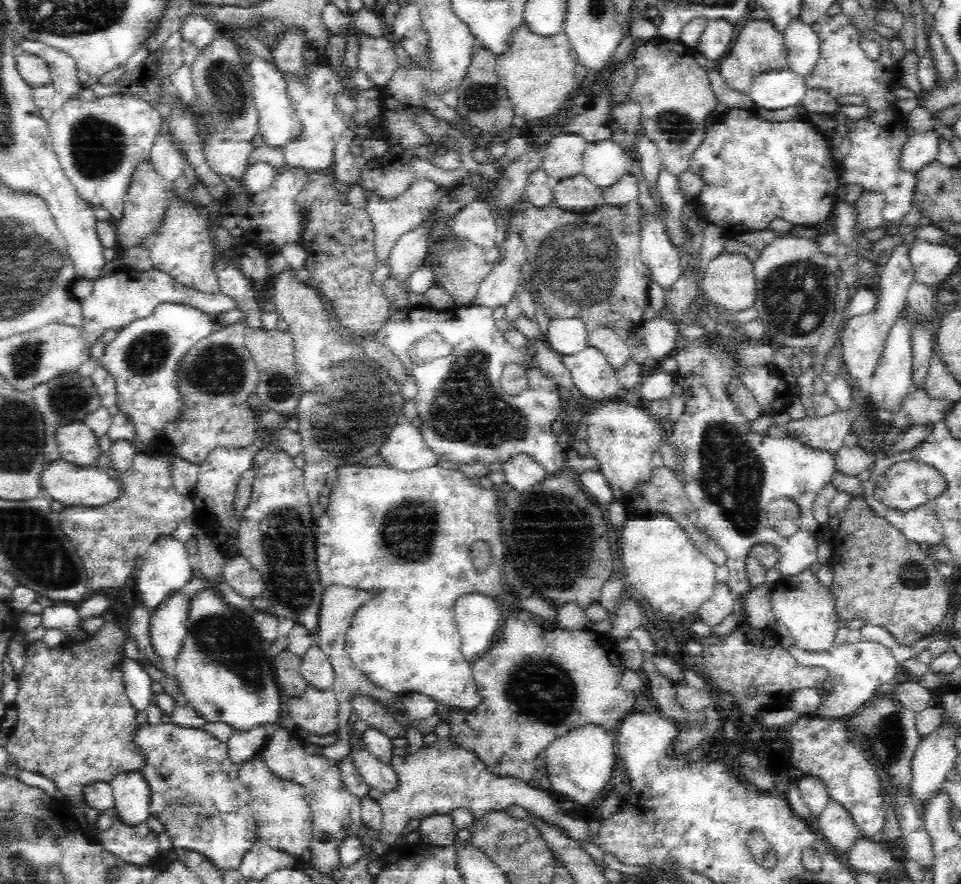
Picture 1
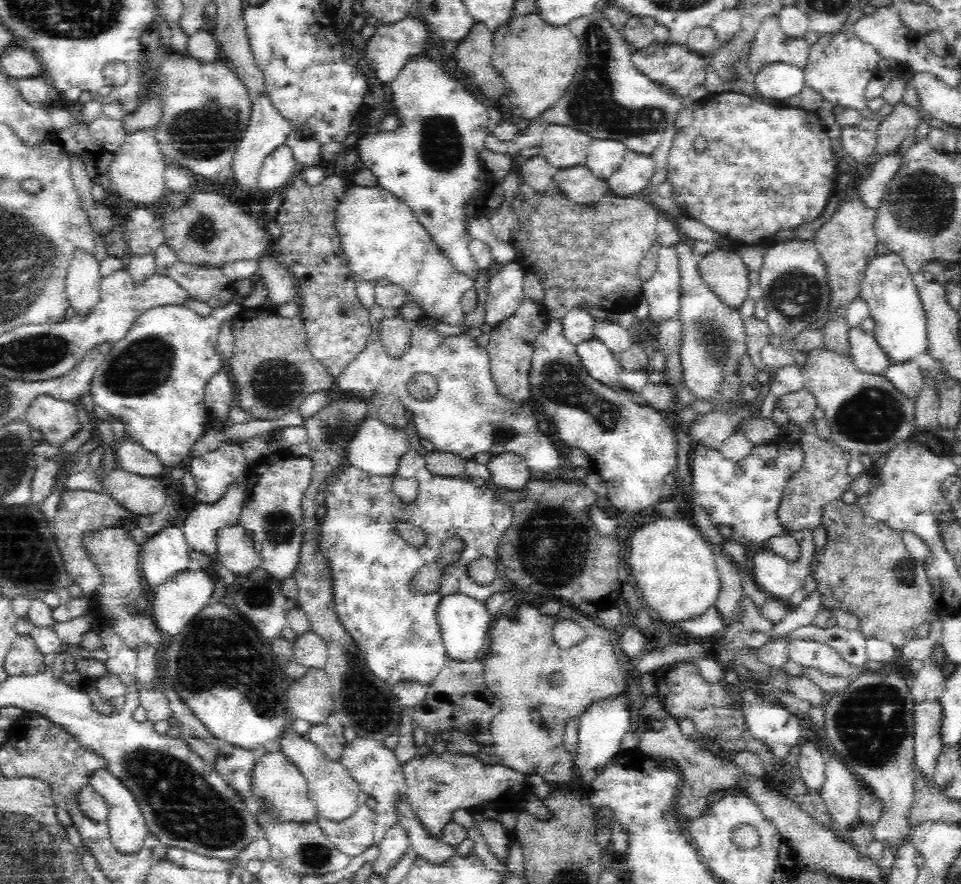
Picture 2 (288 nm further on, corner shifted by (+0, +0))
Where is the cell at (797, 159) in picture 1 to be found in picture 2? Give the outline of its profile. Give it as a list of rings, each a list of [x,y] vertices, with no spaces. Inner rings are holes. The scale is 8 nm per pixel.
[[[742,92],[708,96],[698,104],[694,110],[694,124],[678,130],[668,158],[668,182],[674,186],[672,198],[680,204],[684,216],[702,222],[726,240],[738,240],[742,244],[756,244],[776,236],[776,232],[796,230],[802,224],[818,220],[824,214],[830,196],[838,190],[838,174],[840,170],[834,162],[830,134],[824,124],[820,124],[816,112],[804,112],[784,104],[772,108]],[[698,136],[704,136],[708,142],[704,152],[696,152],[694,148]]]

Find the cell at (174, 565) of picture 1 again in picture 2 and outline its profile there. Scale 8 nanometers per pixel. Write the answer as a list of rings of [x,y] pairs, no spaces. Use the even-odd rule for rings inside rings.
[[[168,528],[140,546],[140,572],[144,586],[154,592],[178,574],[188,572],[192,548],[180,528]]]

